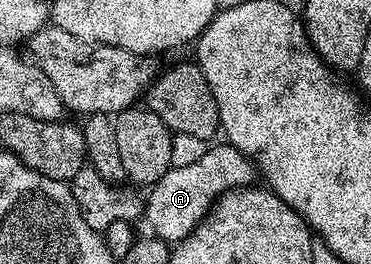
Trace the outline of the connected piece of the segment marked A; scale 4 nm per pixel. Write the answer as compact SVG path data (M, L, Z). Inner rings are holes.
M230 144L212 145L201 156L201 160L188 164L186 168L172 166L150 187L145 198L145 222L152 226L154 237L168 244L180 242L211 210L212 204L225 192L250 186L256 181L257 167L247 155Z

